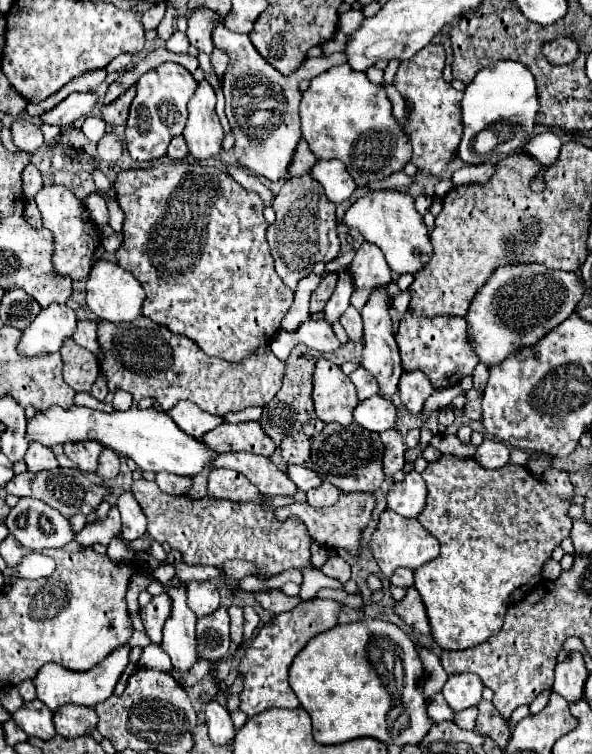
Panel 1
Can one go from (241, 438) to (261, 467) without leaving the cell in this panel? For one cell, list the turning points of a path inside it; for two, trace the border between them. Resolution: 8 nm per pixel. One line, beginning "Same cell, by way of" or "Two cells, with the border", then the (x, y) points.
Two cells, with the border (219, 453), (238, 453), (244, 451), (251, 452), (252, 454), (261, 454), (262, 456), (270, 457)

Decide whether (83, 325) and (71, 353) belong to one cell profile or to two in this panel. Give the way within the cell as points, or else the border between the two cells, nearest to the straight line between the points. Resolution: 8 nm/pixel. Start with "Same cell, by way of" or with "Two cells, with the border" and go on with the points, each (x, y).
Two cells, with the border (72, 337), (72, 340), (78, 346), (91, 352), (99, 361)

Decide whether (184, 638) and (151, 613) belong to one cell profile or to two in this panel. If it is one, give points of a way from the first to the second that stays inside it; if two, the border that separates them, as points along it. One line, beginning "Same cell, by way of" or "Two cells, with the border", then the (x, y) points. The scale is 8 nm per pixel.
Two cells, with the border (160, 645), (163, 640), (164, 624), (166, 623), (166, 620), (170, 618), (171, 614), (171, 598), (170, 596), (168, 596), (167, 593)

